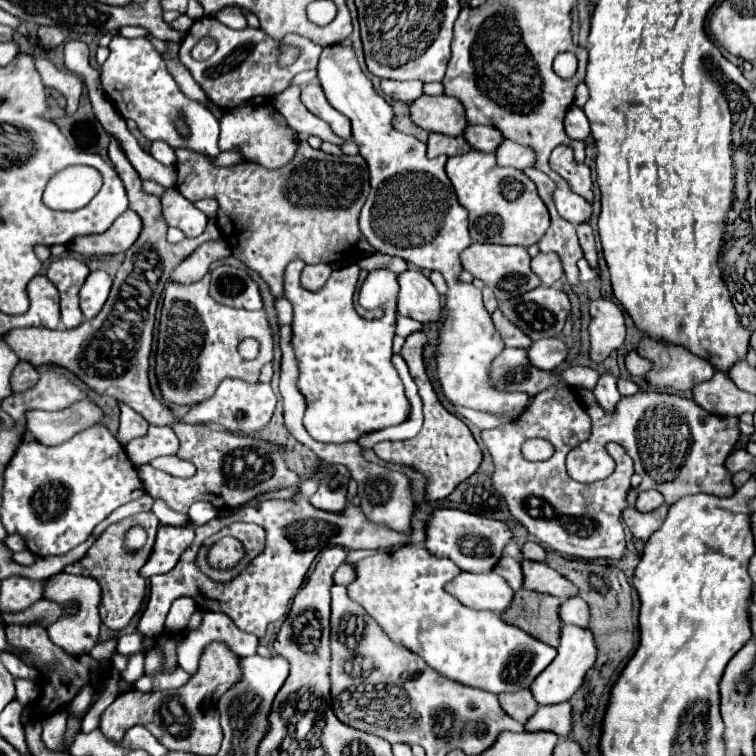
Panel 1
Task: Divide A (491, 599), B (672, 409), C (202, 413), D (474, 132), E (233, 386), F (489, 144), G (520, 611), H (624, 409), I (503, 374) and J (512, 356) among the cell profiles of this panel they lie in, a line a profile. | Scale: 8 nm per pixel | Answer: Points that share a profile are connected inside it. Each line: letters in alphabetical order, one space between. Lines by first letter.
A
B H
C E
D F
G
I J

